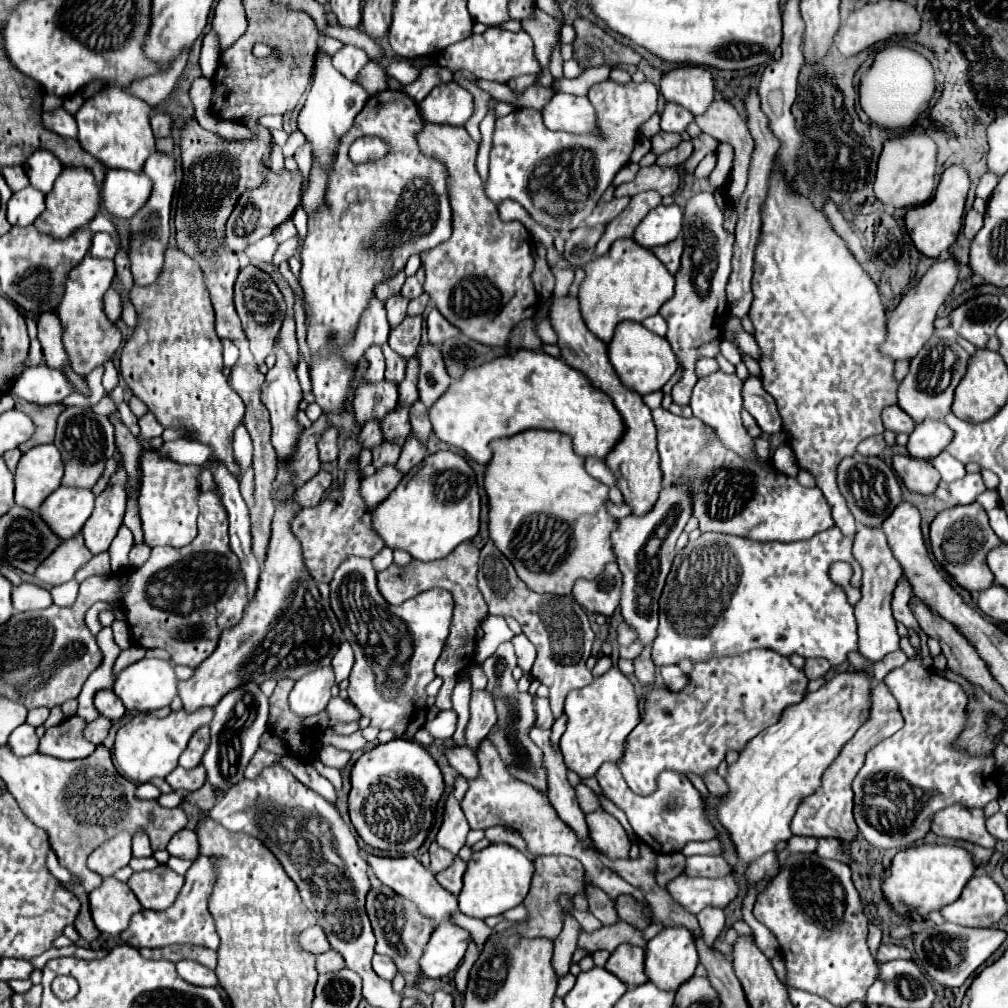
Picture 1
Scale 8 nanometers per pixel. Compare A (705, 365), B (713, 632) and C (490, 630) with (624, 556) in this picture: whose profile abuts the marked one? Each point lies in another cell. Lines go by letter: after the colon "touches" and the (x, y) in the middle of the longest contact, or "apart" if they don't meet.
A: apart
B: touches (667, 574)
C: apart

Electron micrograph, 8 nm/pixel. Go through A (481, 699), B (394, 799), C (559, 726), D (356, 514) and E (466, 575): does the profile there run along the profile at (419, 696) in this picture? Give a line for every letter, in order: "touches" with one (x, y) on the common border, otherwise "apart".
A: apart
B: touches (404, 738)
C: apart
D: touches (343, 559)
E: touches (413, 597)

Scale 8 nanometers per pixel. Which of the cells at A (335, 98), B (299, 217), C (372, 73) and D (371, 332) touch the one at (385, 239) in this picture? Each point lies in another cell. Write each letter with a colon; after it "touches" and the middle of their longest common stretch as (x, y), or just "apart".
A: touches (346, 134)
B: touches (304, 239)
C: touches (378, 92)
D: touches (355, 333)

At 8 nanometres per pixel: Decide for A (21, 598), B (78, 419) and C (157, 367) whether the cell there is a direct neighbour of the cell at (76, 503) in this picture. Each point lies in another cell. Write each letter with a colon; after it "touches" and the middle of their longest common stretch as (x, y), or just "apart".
A: apart
B: touches (76, 486)
C: apart

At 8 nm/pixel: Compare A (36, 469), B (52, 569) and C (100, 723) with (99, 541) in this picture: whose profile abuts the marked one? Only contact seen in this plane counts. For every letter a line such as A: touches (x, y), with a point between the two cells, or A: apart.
A: apart
B: touches (86, 545)
C: apart

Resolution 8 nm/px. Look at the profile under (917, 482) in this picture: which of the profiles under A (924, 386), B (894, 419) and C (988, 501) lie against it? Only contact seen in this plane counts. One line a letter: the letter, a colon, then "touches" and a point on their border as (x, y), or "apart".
A: apart
B: apart
C: apart

